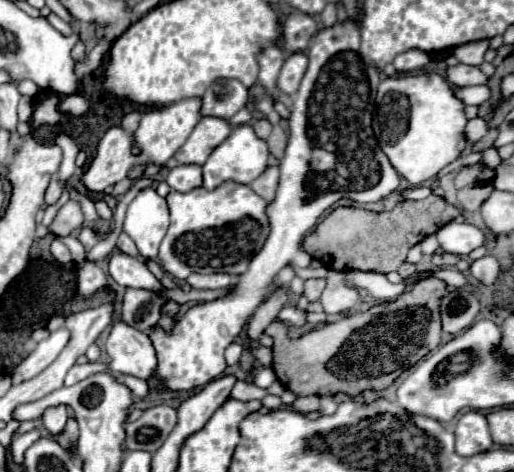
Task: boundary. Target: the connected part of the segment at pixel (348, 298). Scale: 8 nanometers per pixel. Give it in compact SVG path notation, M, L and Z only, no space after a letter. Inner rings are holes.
M328 270L326 282L328 284L326 284L322 298L320 298L326 314L342 314L342 312L348 312L350 308L356 306L356 302L360 298L358 290L344 282L344 272Z

